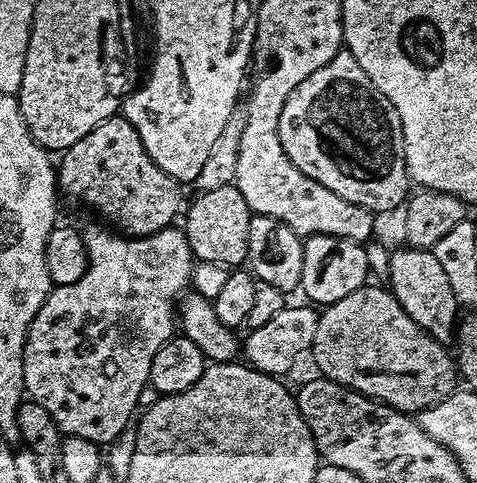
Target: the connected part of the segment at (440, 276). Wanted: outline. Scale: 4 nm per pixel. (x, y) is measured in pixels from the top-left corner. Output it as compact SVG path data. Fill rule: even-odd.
M401 247L398 253L394 252L390 259L390 279L387 285L403 311L411 315L411 319L424 333L430 333L442 343L454 340L459 328L459 302L455 291L451 291L447 271L443 271L443 263L439 263L439 259L435 259L430 250Z

